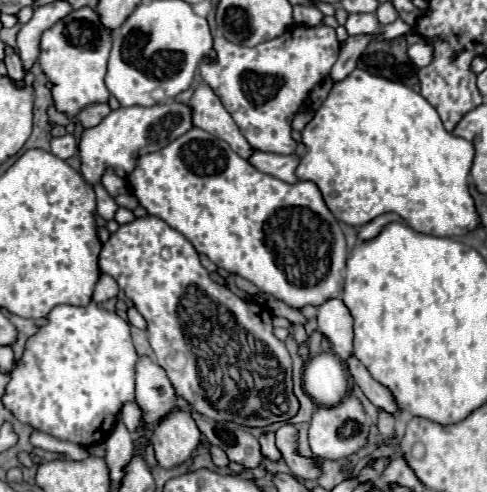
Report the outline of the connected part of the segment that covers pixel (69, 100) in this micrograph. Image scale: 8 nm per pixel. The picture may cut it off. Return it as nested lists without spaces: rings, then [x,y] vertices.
[[[91,7],[71,11],[65,19],[43,33],[39,63],[53,83],[51,93],[55,109],[59,113],[65,113],[67,117],[77,117],[83,107],[109,101],[109,91],[103,83],[103,77],[107,73],[111,41],[111,31],[101,23],[97,11],[93,11]]]

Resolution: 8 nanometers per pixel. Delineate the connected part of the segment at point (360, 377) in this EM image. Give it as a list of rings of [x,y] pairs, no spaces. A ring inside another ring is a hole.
[[[351,357],[347,361],[347,367],[349,367],[349,373],[353,375],[353,381],[355,385],[361,387],[361,391],[365,393],[365,397],[377,407],[377,409],[383,409],[385,413],[391,413],[391,415],[399,415],[399,407],[395,403],[395,397],[393,393],[381,385],[379,381],[375,381],[369,371],[361,365],[361,361],[357,361],[357,357]]]

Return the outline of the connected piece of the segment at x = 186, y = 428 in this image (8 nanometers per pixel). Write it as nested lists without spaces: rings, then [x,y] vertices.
[[[185,411],[167,415],[151,435],[157,463],[165,469],[185,463],[201,443],[201,431]]]

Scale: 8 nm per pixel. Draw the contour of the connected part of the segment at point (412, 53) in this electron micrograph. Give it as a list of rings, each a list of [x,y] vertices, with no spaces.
[[[415,43],[409,47],[409,57],[417,67],[425,67],[433,61],[433,45],[431,43]]]

